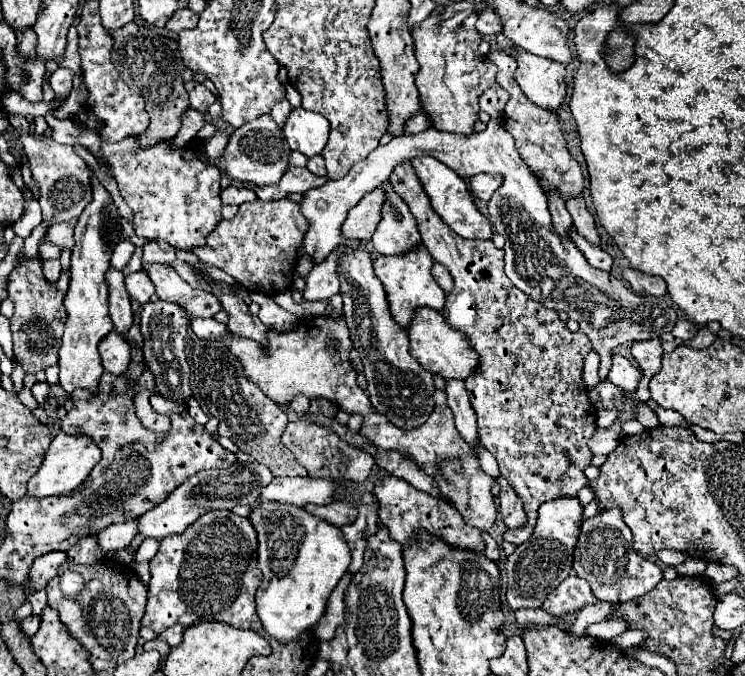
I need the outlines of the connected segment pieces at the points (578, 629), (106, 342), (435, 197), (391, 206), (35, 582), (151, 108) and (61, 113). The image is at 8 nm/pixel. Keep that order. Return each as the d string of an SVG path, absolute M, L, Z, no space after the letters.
M595 602L595 604L585 606L585 608L579 612L575 624L571 626L573 636L585 636L585 628L587 628L589 624L607 620L607 618L613 616L613 612L615 612L615 602Z
M115 330L105 336L99 344L99 356L101 356L101 364L103 368L113 374L125 374L127 366L129 366L129 344L125 342L125 336L117 334Z
M419 156L419 158L413 158L411 160L421 184L423 184L423 190L427 192L429 200L431 200L431 208L441 216L441 220L461 238L481 238L481 240L491 240L493 236L493 230L491 230L491 224L487 220L487 216L483 216L475 202L473 202L473 196L469 194L467 190L467 184L463 182L461 176L457 176L453 170L449 170L449 166L445 166L443 162L439 162L437 158L433 156Z
M385 182L383 186L385 186L385 192L389 194L389 202L385 202L383 218L377 226L371 242L379 254L399 256L399 254L405 254L411 248L419 246L421 236L419 236L417 222L409 210L409 206L405 206L405 202L401 202L401 198L397 198L397 194L393 194L393 190L389 190L389 182Z
M49 552L41 558L35 558L29 568L29 574L27 574L27 584L23 586L25 594L29 596L33 592L45 590L47 584L57 576L59 564L63 564L65 560L67 560L65 552Z
M129 22L119 30L109 30L109 34L113 38L113 64L121 72L125 84L145 98L145 106L151 116L149 128L139 136L139 148L149 148L173 138L181 128L183 112L189 108L189 94L183 88L185 64L181 62L177 42L155 34L151 28L137 26L135 22Z
M75 76L75 80L73 80L73 90L71 90L71 94L67 96L67 100L61 104L61 108L53 114L55 118L65 120L69 114L75 114L75 112L81 110L83 102L85 102L85 88L83 88L83 86L85 86L85 84L81 82L81 76Z

